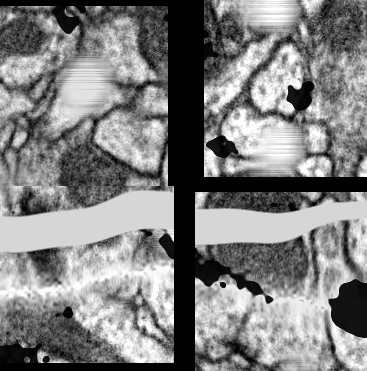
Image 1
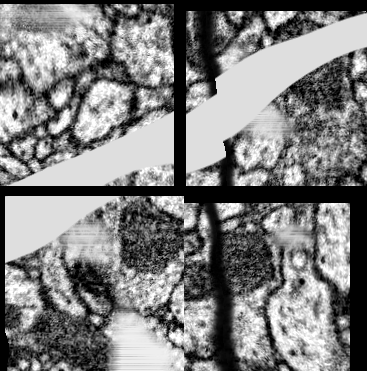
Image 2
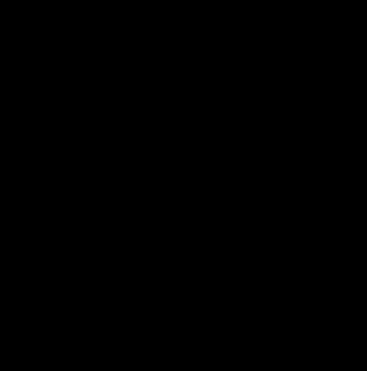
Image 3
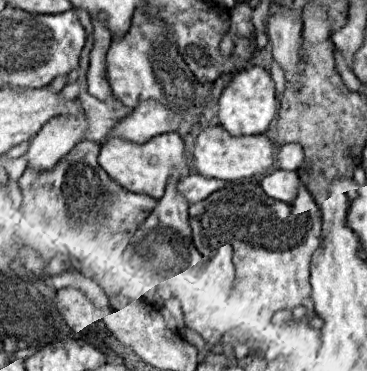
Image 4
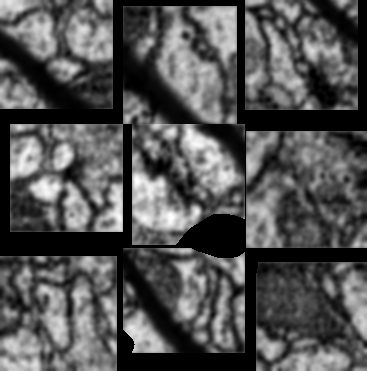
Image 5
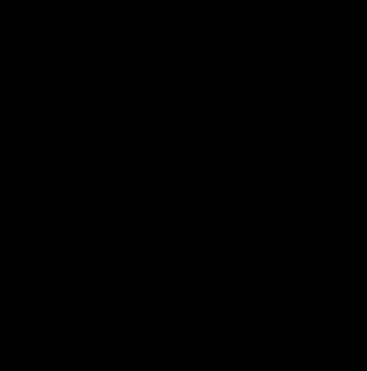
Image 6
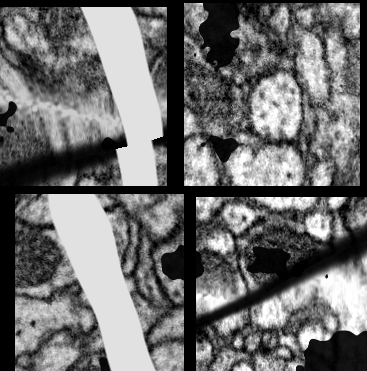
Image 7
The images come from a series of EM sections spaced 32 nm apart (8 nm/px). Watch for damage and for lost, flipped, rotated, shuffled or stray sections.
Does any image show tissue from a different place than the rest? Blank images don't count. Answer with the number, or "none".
none

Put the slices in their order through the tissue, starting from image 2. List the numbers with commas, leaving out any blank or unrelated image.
2, 1, 4, 5, 7

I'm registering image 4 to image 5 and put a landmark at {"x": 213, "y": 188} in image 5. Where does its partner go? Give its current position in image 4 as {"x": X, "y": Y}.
{"x": 205, "y": 334}

